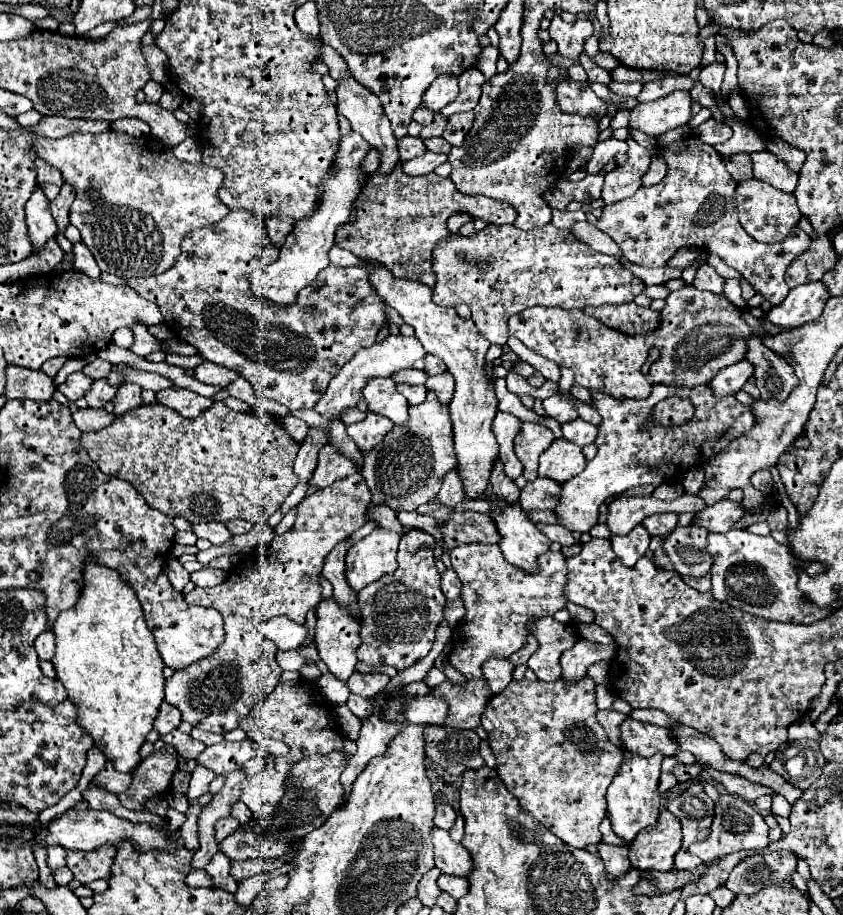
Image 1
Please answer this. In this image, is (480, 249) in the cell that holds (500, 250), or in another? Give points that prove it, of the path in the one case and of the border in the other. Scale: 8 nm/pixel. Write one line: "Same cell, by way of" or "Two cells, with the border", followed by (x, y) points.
Same cell, by way of (490, 249)

